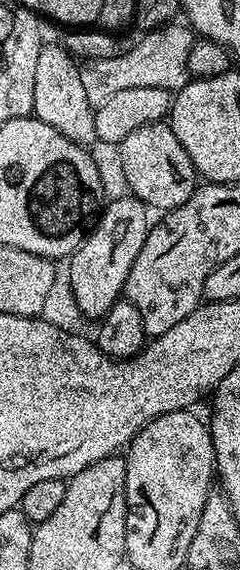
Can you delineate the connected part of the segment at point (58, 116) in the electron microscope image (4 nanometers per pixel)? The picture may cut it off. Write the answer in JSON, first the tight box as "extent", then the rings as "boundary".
{"extent":[33,43,95,146],"boundary":[[[44,43],[41,54],[37,54],[37,71],[33,78],[33,114],[45,122],[45,126],[53,126],[53,130],[65,134],[65,138],[87,146],[95,140],[95,109],[89,106],[79,70],[76,57],[62,43]]]}

